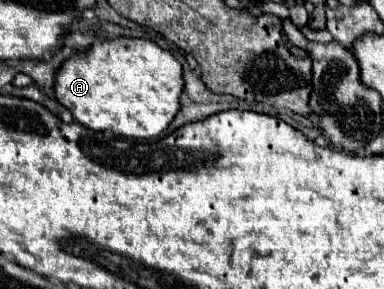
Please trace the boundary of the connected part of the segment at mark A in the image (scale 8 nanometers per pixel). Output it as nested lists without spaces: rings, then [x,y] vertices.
[[[94,38],[92,46],[84,52],[74,52],[62,66],[56,70],[56,100],[68,108],[76,122],[94,130],[94,132],[112,132],[126,138],[154,138],[162,134],[180,108],[182,94],[182,66],[176,58],[162,50],[152,40],[144,38],[114,38],[114,40],[98,40]]]

